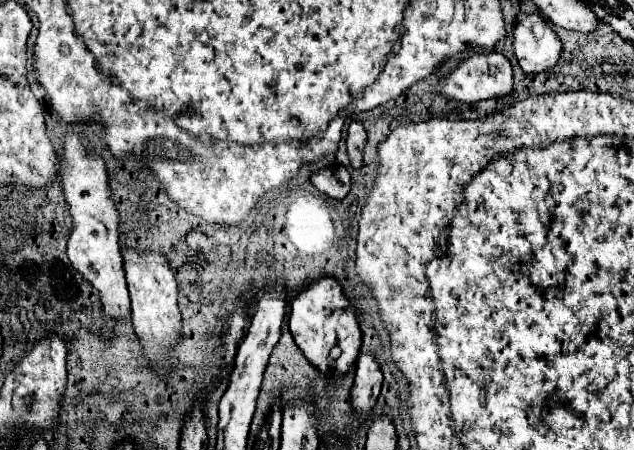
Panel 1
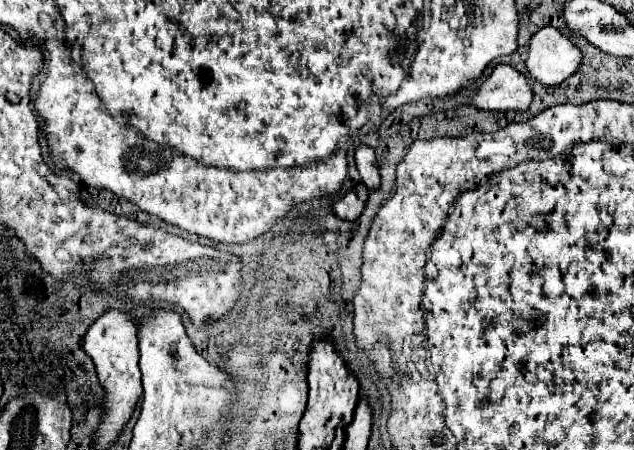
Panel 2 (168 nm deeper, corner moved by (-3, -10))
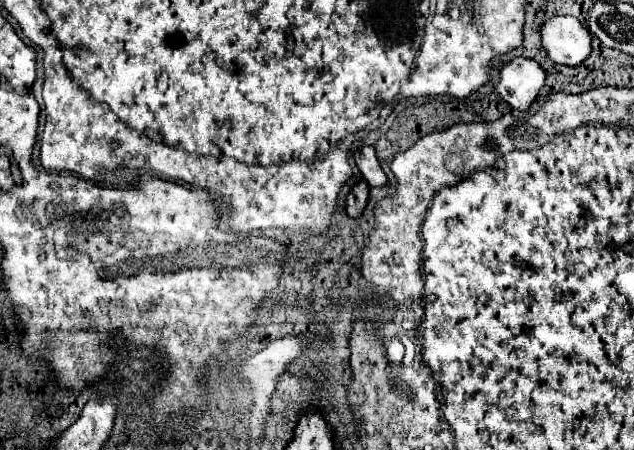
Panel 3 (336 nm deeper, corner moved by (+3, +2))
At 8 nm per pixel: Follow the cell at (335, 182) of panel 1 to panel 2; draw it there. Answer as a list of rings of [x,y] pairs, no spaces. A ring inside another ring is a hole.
[[[355,184],[343,198],[333,204],[333,212],[343,220],[357,220],[367,202],[367,188],[365,184]]]

